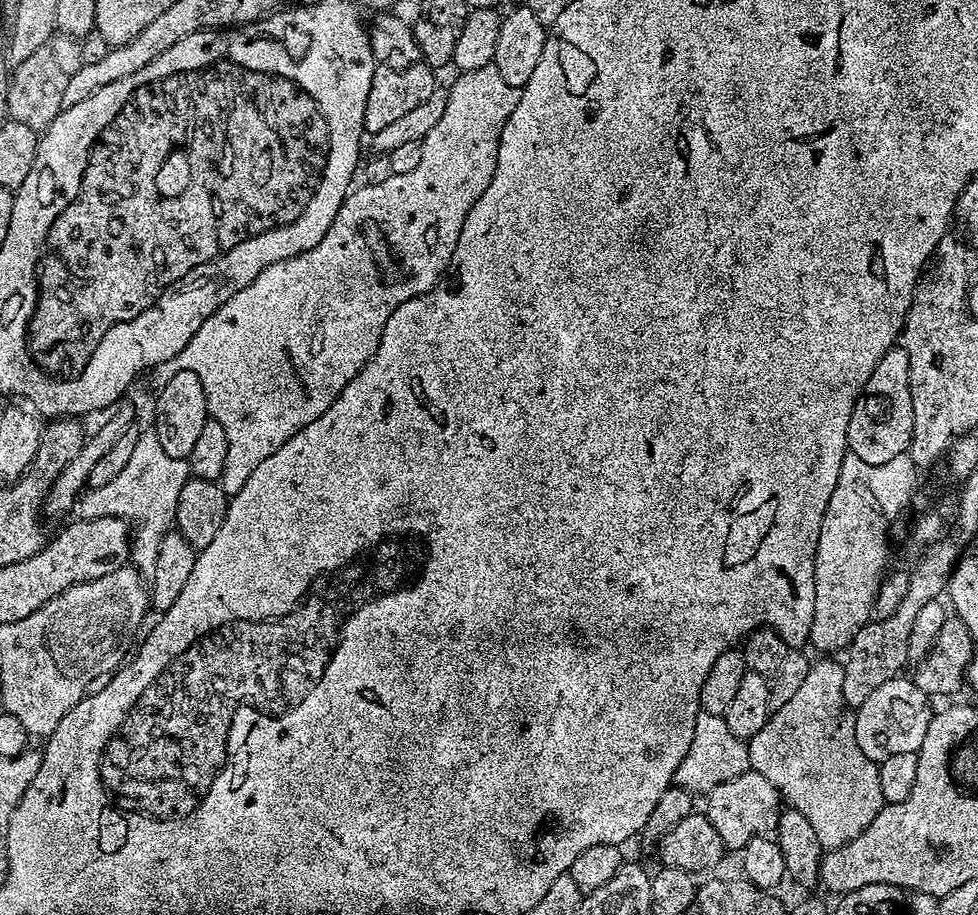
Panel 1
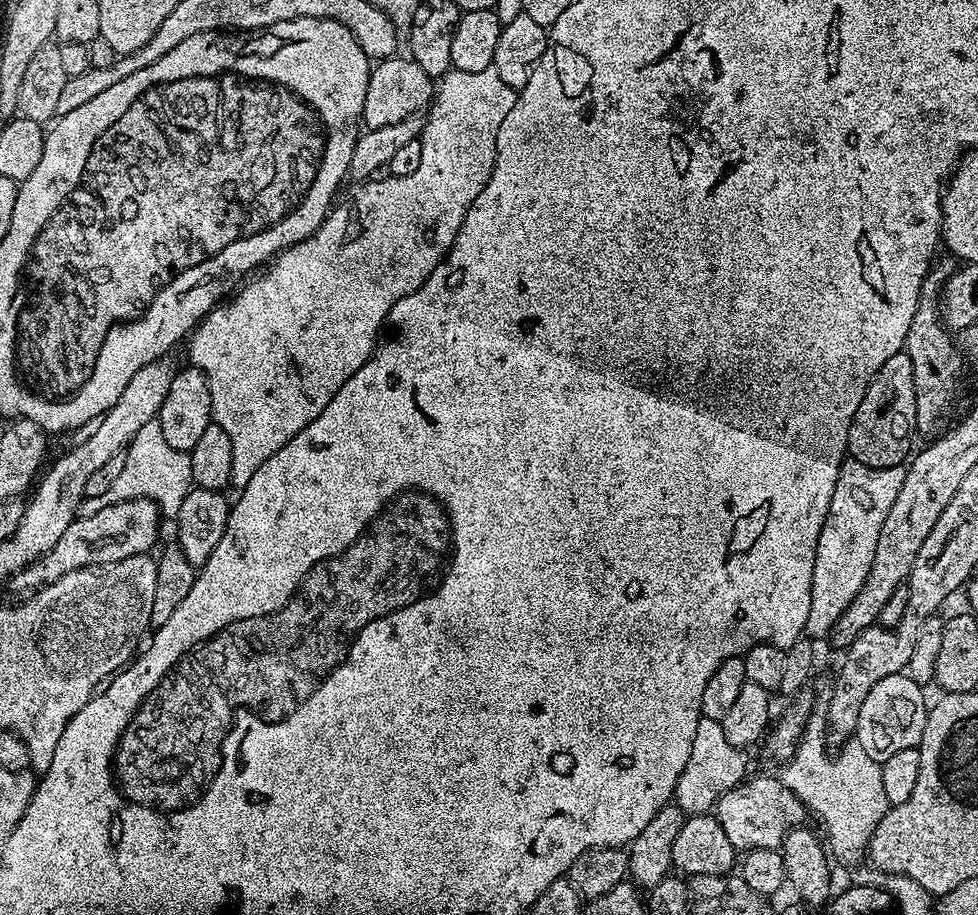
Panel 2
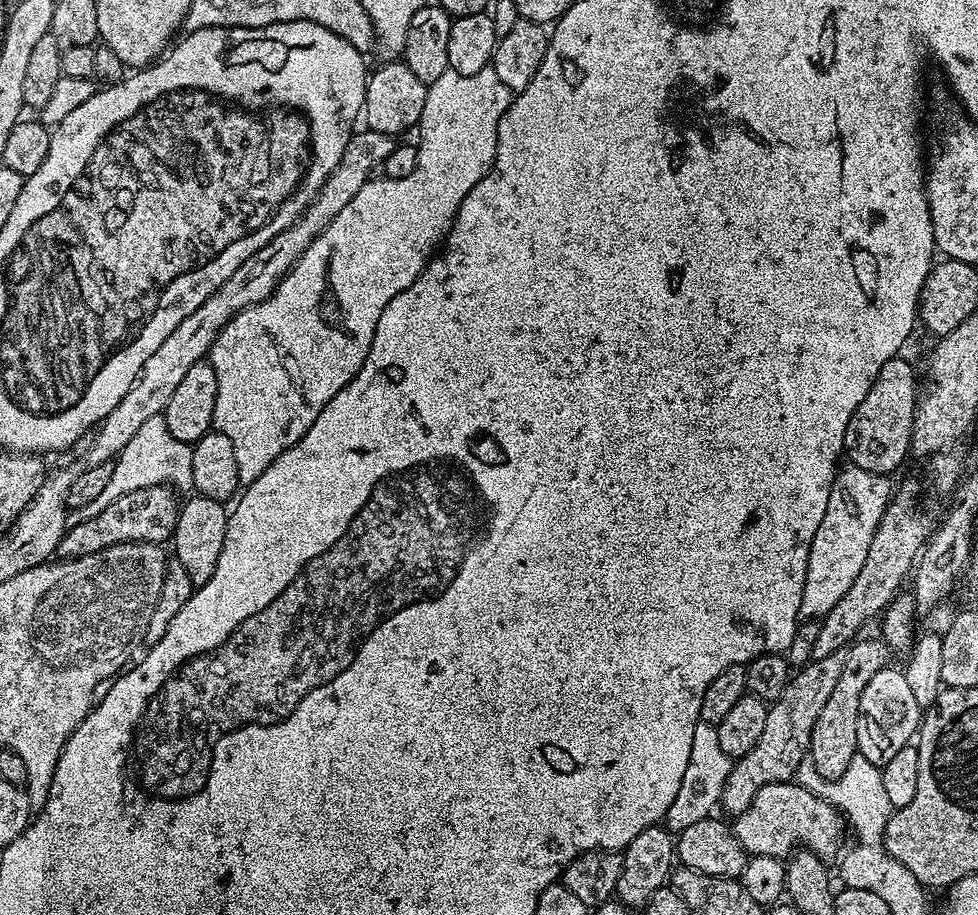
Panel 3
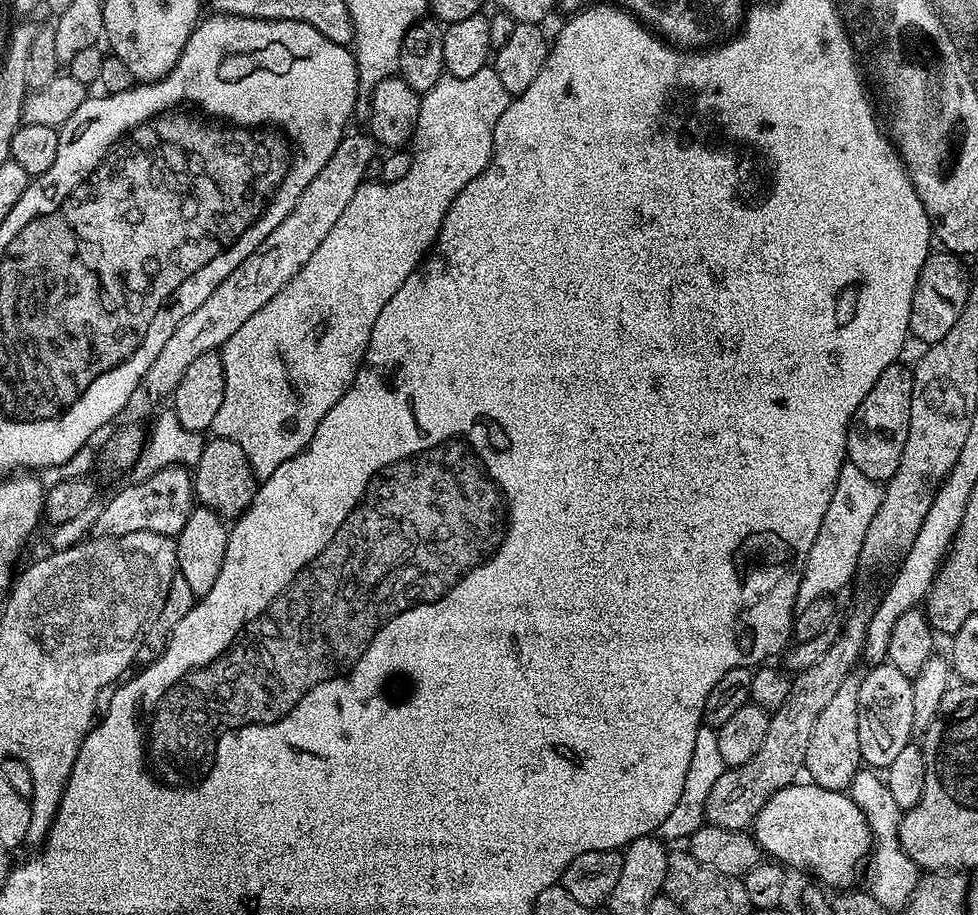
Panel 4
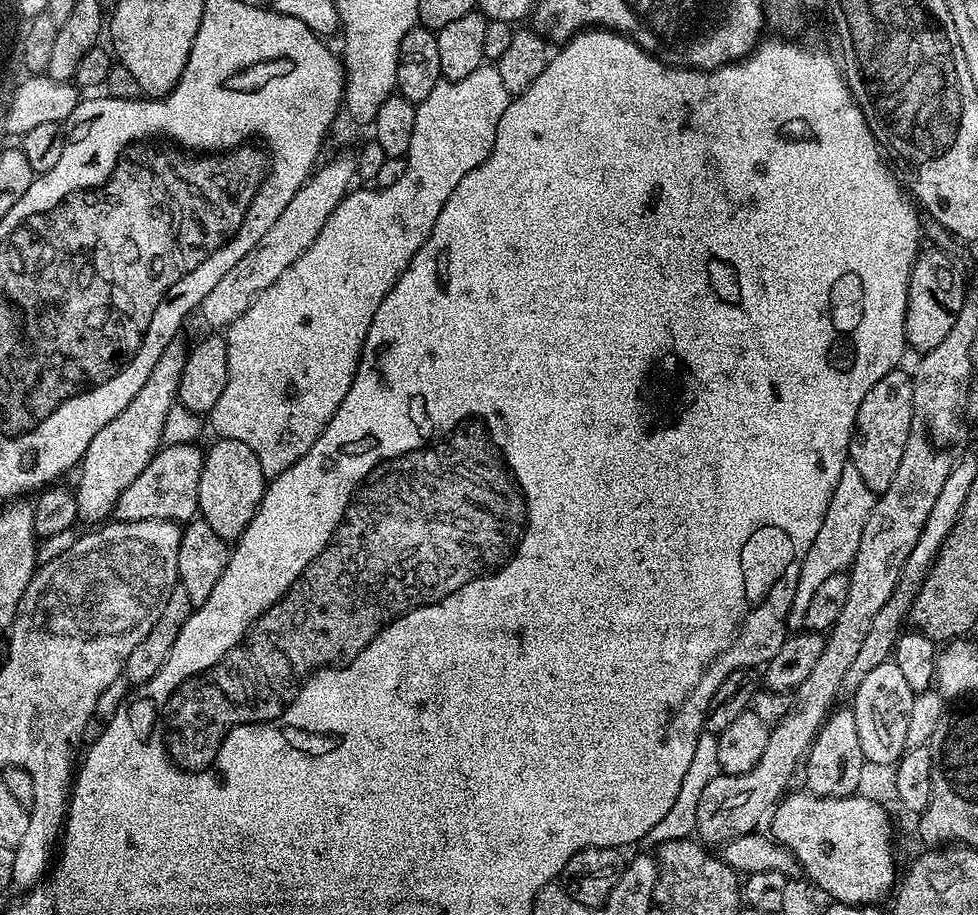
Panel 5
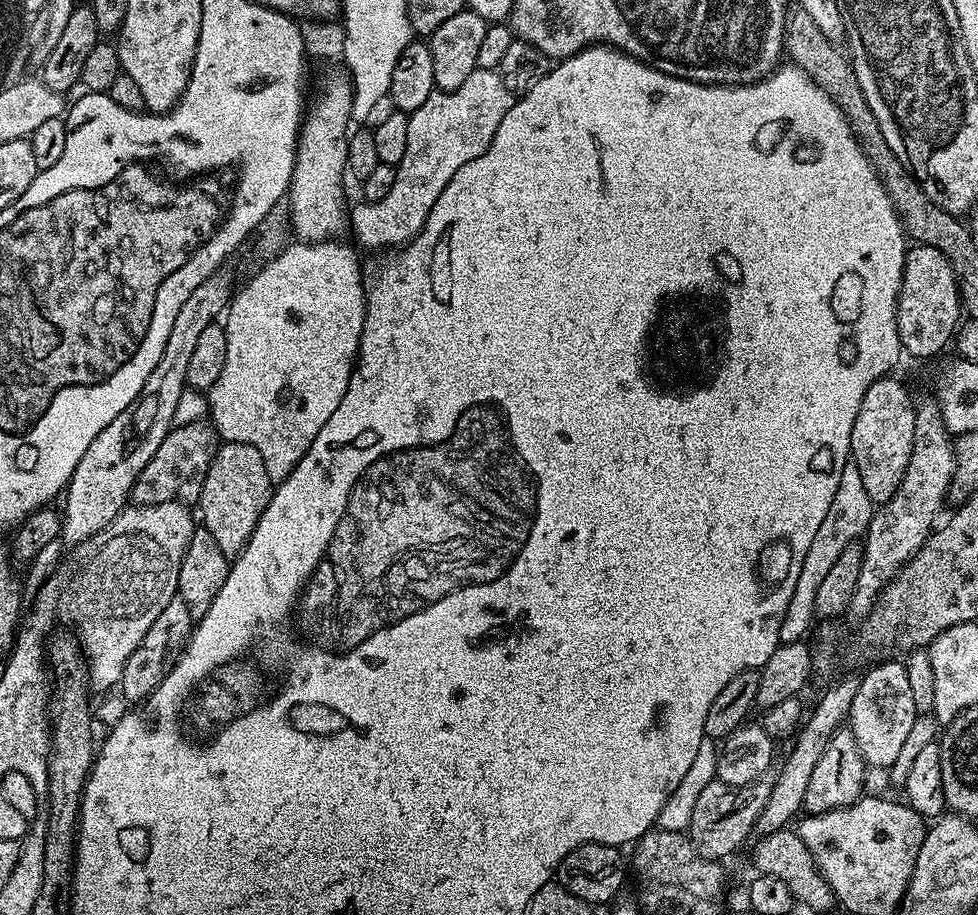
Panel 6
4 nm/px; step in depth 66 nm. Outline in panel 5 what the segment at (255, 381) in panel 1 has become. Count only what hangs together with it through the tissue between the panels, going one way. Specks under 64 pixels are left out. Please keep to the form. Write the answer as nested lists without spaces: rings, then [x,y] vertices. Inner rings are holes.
[[[488,62],[481,64],[478,70],[474,70],[474,74],[461,80],[441,79],[440,83],[434,86],[434,90],[430,90],[430,94],[426,94],[424,101],[416,105],[414,135],[410,137],[410,150],[404,160],[402,178],[398,178],[398,182],[394,182],[394,186],[385,188],[360,186],[362,188],[357,192],[356,189],[349,191],[340,205],[330,214],[329,220],[322,226],[321,232],[314,238],[313,244],[285,270],[273,285],[270,285],[264,292],[258,293],[249,308],[227,329],[228,377],[226,378],[226,390],[222,390],[222,398],[218,398],[218,402],[211,410],[212,424],[210,420],[210,428],[216,431],[217,437],[234,438],[238,442],[246,442],[246,446],[250,446],[250,450],[254,450],[254,454],[258,454],[258,463],[262,465],[265,477],[277,476],[290,466],[294,466],[294,462],[298,462],[298,458],[302,458],[302,454],[306,454],[306,450],[310,450],[310,446],[314,446],[314,442],[322,434],[322,430],[330,422],[330,418],[334,418],[338,406],[342,406],[342,398],[346,398],[346,390],[350,390],[356,377],[356,371],[360,365],[360,355],[366,342],[366,334],[370,330],[370,322],[374,318],[378,306],[382,306],[382,298],[391,290],[394,282],[414,258],[414,254],[418,254],[418,250],[434,230],[434,222],[438,222],[438,214],[442,214],[442,206],[446,206],[446,198],[450,198],[450,194],[454,194],[454,186],[458,186],[458,182],[462,182],[462,178],[466,178],[466,174],[470,174],[470,170],[474,170],[479,164],[486,162],[486,158],[494,146],[498,122],[502,118],[502,114],[506,114],[509,99],[510,93],[506,90],[506,86],[502,86],[502,74],[498,74],[495,66]]]

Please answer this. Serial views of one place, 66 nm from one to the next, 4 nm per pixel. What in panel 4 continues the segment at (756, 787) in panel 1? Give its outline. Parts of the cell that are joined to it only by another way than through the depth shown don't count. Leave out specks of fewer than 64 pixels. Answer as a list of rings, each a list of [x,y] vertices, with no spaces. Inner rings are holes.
[[[797,782],[778,790],[762,806],[756,816],[754,835],[761,853],[768,852],[773,861],[783,862],[785,865],[793,864],[804,872],[813,872],[821,885],[832,890],[848,890],[853,887],[856,880],[856,871],[869,859],[874,847],[872,843],[872,828],[866,822],[862,810],[852,800],[851,795],[844,792],[826,790],[822,786],[811,782]]]

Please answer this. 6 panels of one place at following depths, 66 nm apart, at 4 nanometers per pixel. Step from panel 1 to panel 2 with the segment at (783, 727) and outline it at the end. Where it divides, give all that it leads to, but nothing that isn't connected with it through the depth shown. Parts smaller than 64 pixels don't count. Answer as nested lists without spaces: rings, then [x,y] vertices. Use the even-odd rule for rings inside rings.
[[[813,714],[808,717],[808,725],[804,727],[804,737],[800,739],[795,754],[783,765],[782,779],[784,785],[803,802],[805,809],[811,815],[813,812],[820,819],[820,824],[824,827],[822,836],[826,841],[827,851],[835,859],[837,856],[844,864],[856,864],[860,859],[862,861],[865,859],[870,838],[874,834],[878,822],[882,822],[882,818],[887,814],[890,807],[886,798],[886,790],[882,786],[881,761],[870,758],[870,754],[866,754],[866,750],[862,750],[862,746],[855,738],[847,741],[837,751],[841,751],[837,756],[831,756],[828,751],[830,751],[830,748],[826,743],[825,717]]]

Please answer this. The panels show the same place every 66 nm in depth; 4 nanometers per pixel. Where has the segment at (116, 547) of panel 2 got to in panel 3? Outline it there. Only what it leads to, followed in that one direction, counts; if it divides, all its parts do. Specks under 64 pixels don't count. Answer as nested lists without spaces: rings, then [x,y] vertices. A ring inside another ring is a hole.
[[[166,484],[146,486],[146,490],[130,490],[130,494],[122,494],[122,498],[110,502],[110,506],[102,510],[102,514],[89,520],[77,519],[65,531],[58,549],[59,555],[71,558],[94,554],[98,550],[130,542],[163,545],[171,541],[172,532],[176,528],[176,519],[180,513],[180,504],[176,496],[177,493]]]

